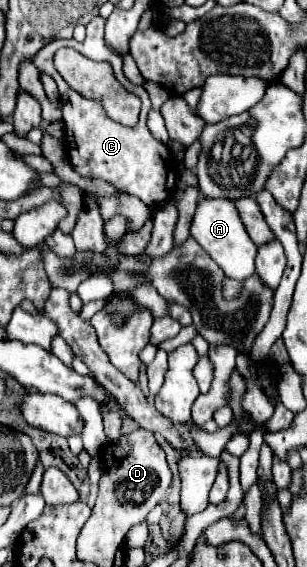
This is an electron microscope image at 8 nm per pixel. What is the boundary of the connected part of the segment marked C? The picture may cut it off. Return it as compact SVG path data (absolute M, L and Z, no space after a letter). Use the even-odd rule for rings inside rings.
M93 18L87 24L87 36L83 42L75 42L75 40L53 40L49 44L45 44L45 48L41 48L35 56L33 56L33 64L53 76L53 80L59 86L59 96L61 96L61 110L63 110L63 124L65 124L65 150L69 152L69 162L73 166L73 170L81 176L89 176L89 178L103 178L107 182L111 182L113 186L125 190L131 196L141 198L149 208L155 208L159 202L167 200L171 196L171 192L175 190L175 178L177 178L177 162L173 152L161 144L159 140L153 138L153 134L149 132L145 120L147 120L147 112L151 110L151 102L149 102L149 94L145 92L143 86L135 86L135 84L125 84L123 78L123 60L119 54L113 54L107 46L105 46L105 38L103 38L103 28L105 28L105 20L103 18ZM69 46L69 48L77 48L83 56L91 58L91 60L103 60L107 64L111 64L115 78L131 92L131 94L139 94L141 98L141 114L139 114L139 122L137 126L129 128L123 124L117 124L115 120L111 120L109 116L105 116L101 104L93 102L93 100L85 100L83 96L79 96L77 92L73 92L73 88L69 88L69 84L61 78L61 74L55 70L53 66L53 56L59 48Z

